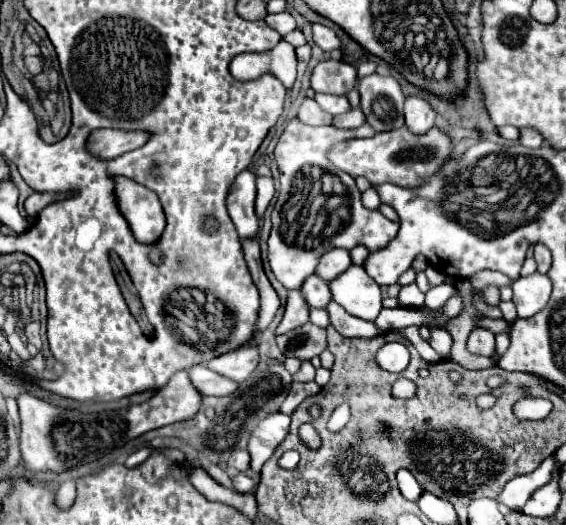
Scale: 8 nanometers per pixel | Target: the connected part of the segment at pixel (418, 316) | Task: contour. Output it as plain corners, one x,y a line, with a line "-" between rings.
394,308
382,310
380,316
374,320
382,330
390,328
406,328
406,326
440,326
444,328
452,318
448,318
442,310
408,310
408,308

